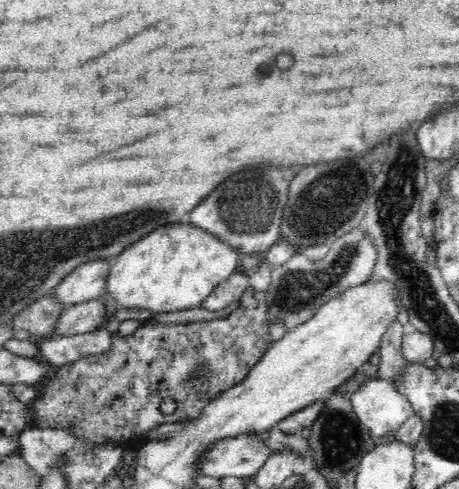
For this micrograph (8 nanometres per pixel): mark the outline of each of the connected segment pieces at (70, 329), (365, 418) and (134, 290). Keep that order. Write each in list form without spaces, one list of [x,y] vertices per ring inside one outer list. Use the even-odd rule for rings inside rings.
[[[90,300],[82,304],[66,306],[62,318],[58,320],[58,330],[50,338],[74,336],[74,334],[88,334],[102,328],[104,320],[108,318],[106,306],[102,300]]]
[[[366,378],[364,384],[360,386],[360,390],[352,394],[350,402],[354,406],[356,418],[364,426],[368,426],[368,430],[370,430],[370,434],[372,434],[372,438],[376,442],[392,440],[392,436],[404,426],[404,422],[408,422],[408,418],[416,414],[414,408],[412,408],[412,404],[408,402],[408,398],[402,396],[402,394],[398,394],[396,384],[392,380],[382,380],[382,378],[378,378],[378,380]]]
[[[182,222],[168,224],[140,238],[114,260],[108,294],[116,300],[118,308],[148,310],[150,314],[200,308],[204,300],[218,288],[218,284],[228,282],[236,272],[240,272],[240,260],[242,260],[242,252],[238,248],[232,248],[230,244],[226,244],[226,240],[218,240],[218,236],[210,234],[204,228],[182,224]]]

